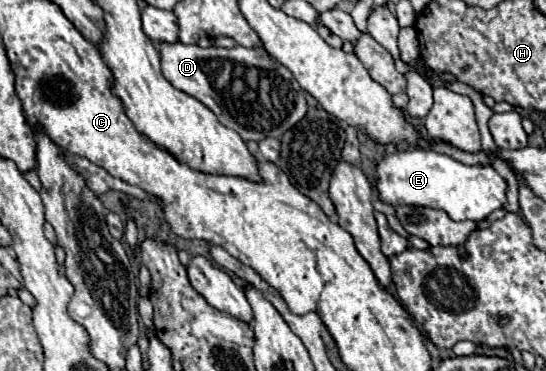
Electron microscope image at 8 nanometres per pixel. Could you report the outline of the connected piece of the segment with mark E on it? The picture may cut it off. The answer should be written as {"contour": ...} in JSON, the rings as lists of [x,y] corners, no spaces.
{"contour":[[[405,150],[385,156],[377,164],[377,188],[381,200],[399,206],[429,206],[445,210],[453,220],[483,220],[507,202],[507,182],[489,166],[467,166],[433,150]]]}

